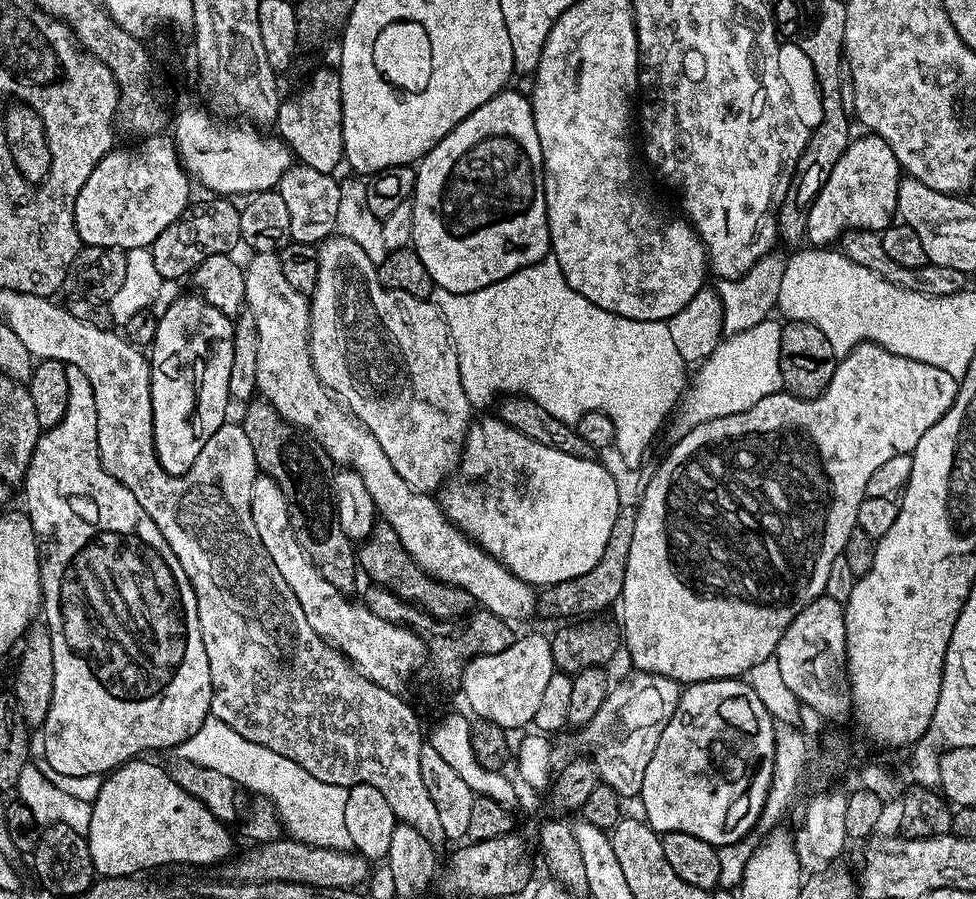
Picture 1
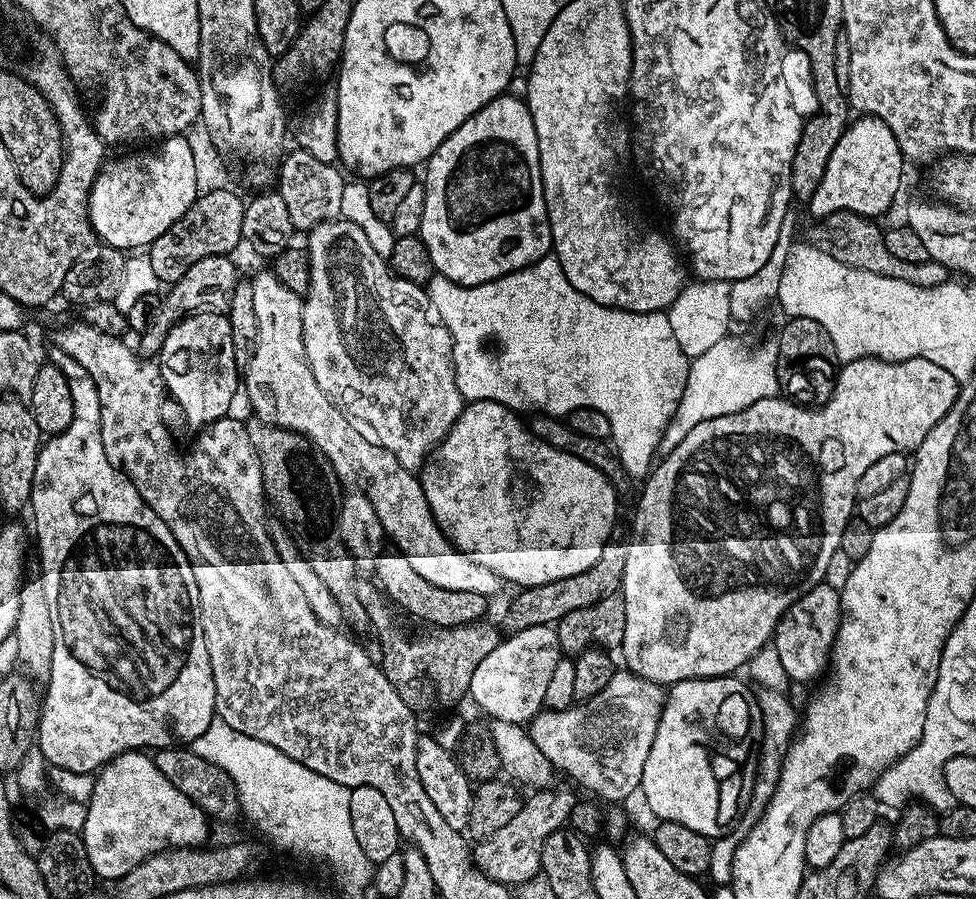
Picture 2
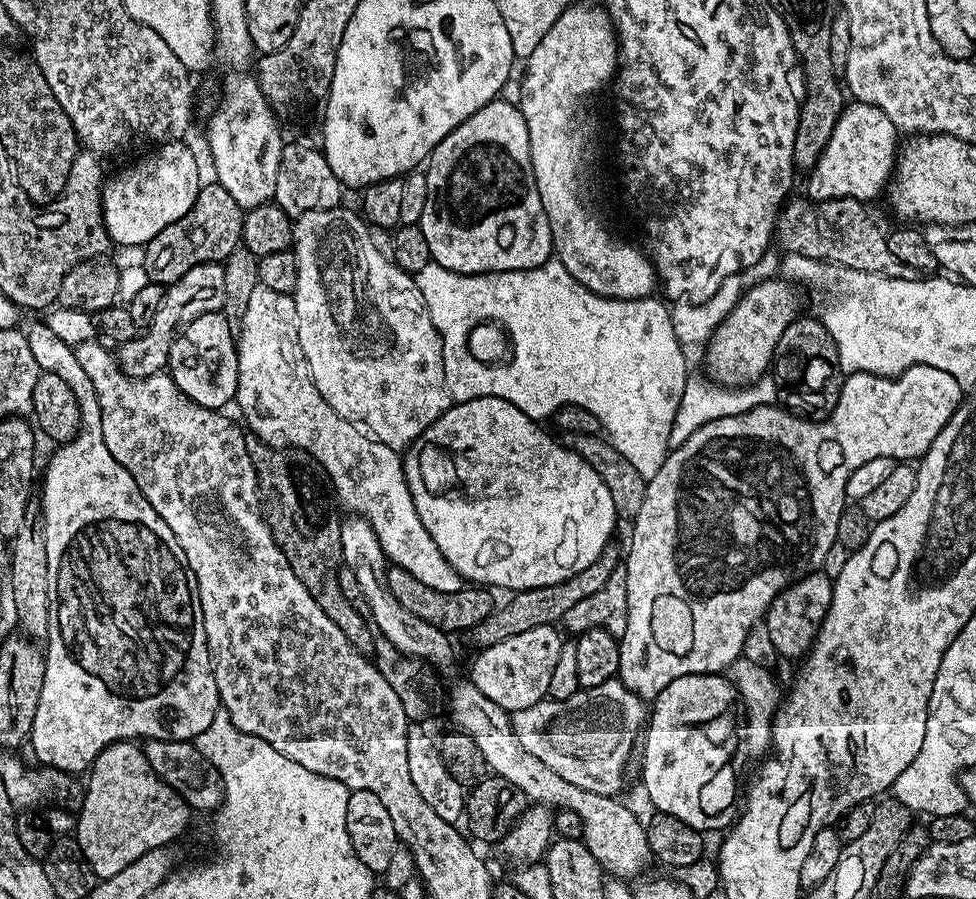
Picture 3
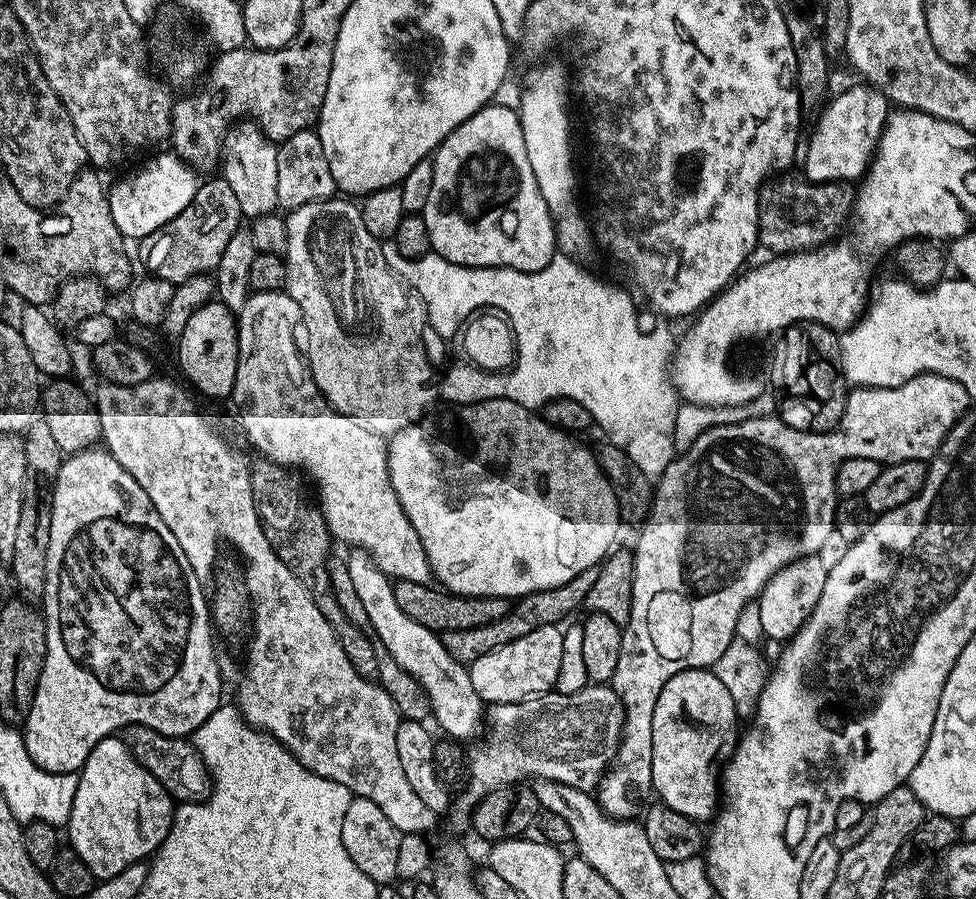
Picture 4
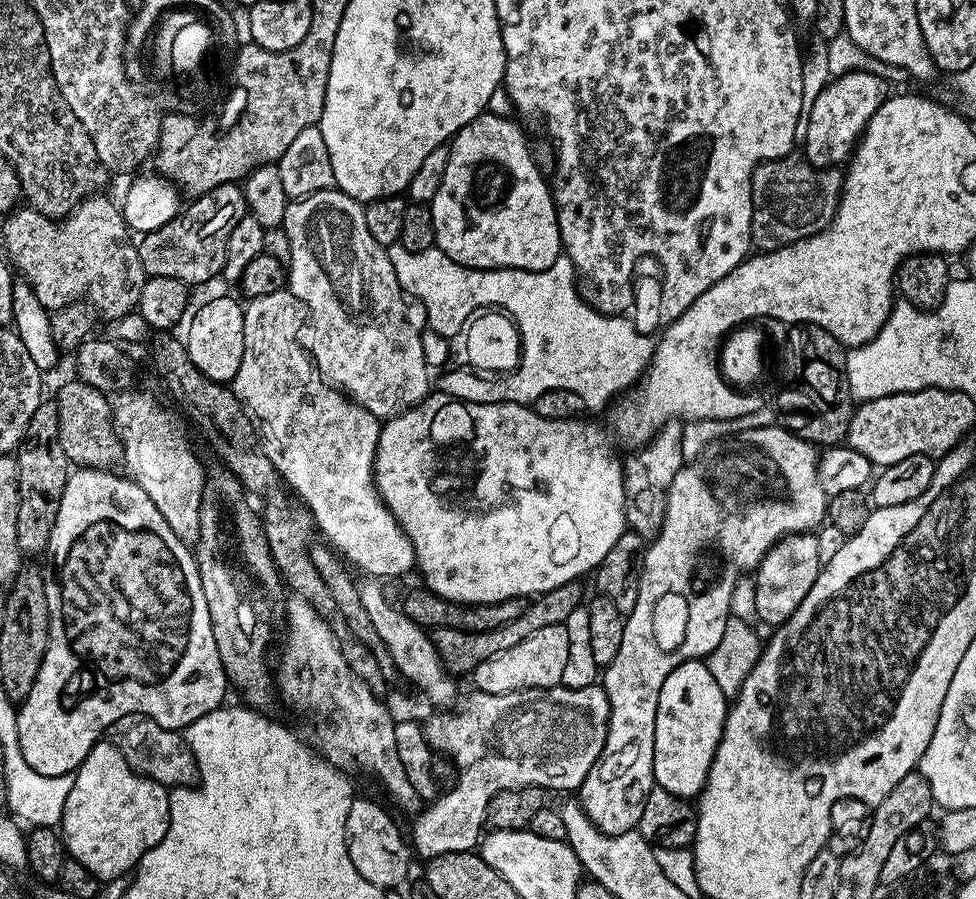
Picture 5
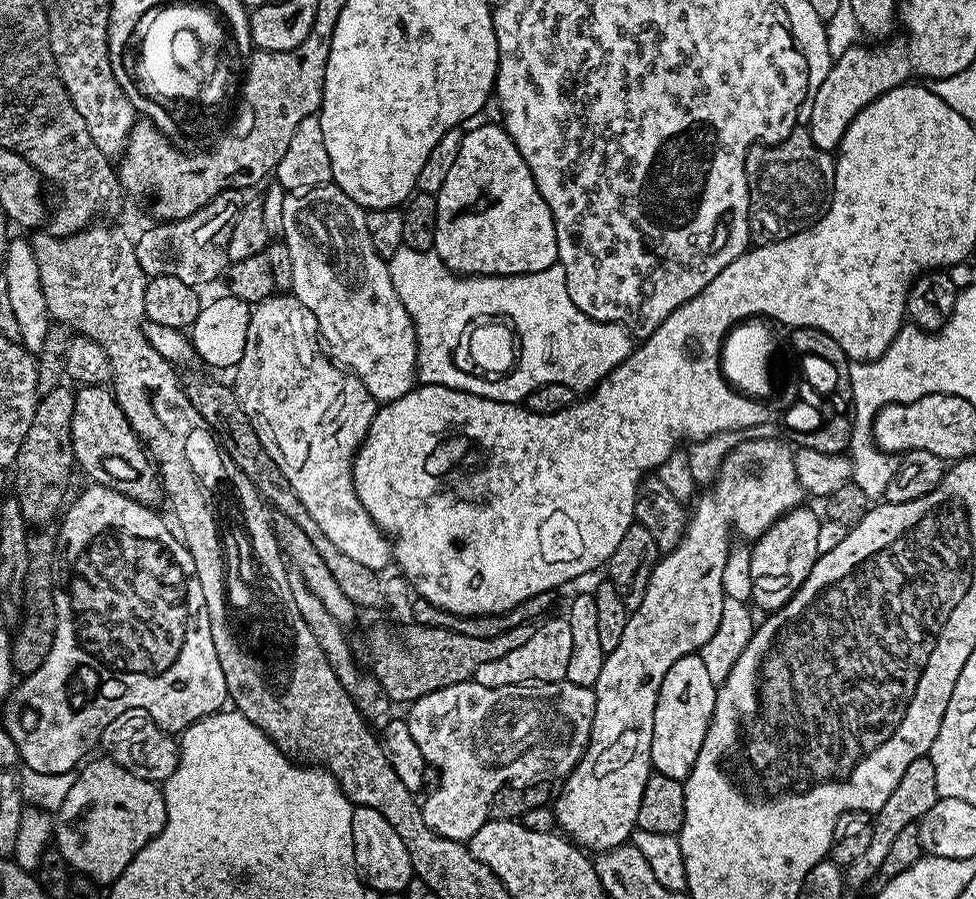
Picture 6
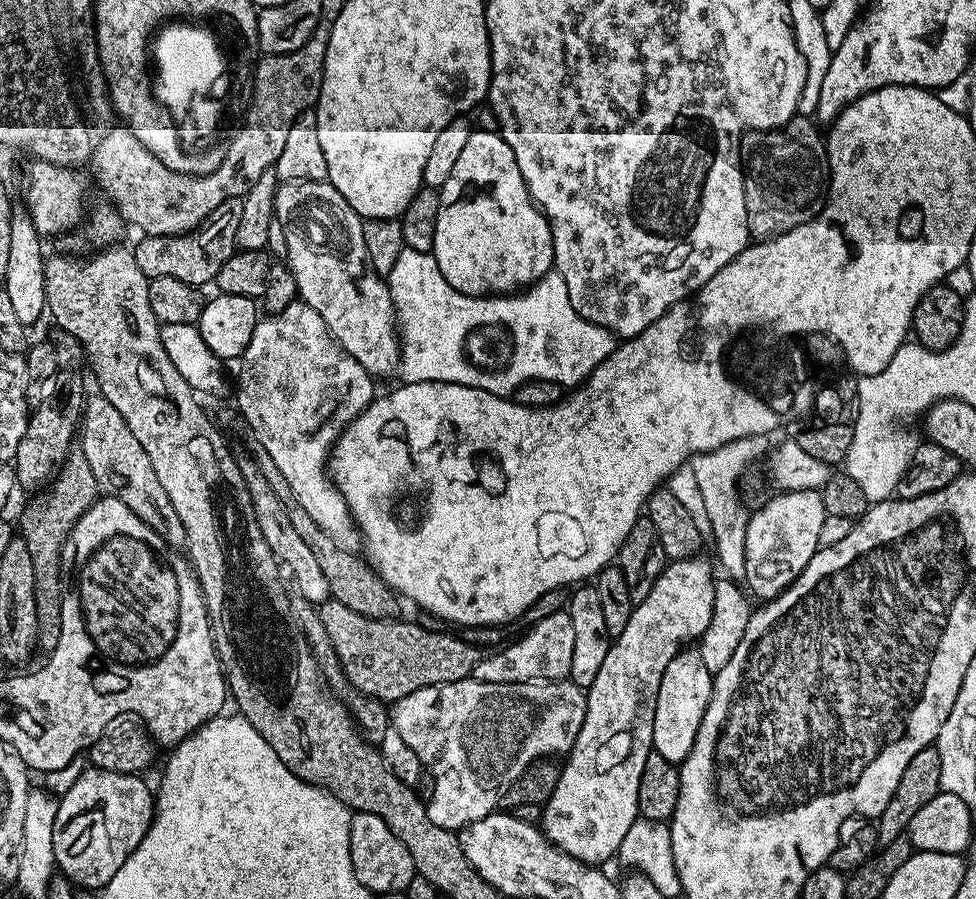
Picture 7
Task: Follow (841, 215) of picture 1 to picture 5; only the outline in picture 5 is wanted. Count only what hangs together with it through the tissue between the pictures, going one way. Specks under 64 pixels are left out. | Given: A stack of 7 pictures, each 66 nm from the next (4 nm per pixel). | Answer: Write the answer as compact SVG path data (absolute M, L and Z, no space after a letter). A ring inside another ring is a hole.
M852 72L829 79L829 84L813 100L811 97L806 108L806 123L802 128L802 155L815 168L835 169L853 155L865 126L870 118L874 118L874 110L878 110L886 99L884 84L873 72Z

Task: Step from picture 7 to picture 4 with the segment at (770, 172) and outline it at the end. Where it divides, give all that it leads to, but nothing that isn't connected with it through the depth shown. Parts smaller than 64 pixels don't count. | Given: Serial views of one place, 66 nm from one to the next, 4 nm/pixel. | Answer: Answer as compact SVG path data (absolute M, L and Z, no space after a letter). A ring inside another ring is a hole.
M792 175L773 179L760 194L758 244L761 249L769 248L772 254L807 252L833 243L841 235L840 227L847 220L849 223L854 212L851 183L813 184L811 180Z

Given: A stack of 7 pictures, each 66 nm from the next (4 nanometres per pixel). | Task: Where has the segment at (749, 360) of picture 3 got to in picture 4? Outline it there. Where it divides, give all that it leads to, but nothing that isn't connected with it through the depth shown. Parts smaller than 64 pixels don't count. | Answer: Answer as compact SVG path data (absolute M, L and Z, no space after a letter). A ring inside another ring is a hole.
M844 238L807 252L776 254L768 259L772 260L737 275L691 321L692 328L685 330L684 337L681 340L679 337L670 375L676 391L687 403L701 404L702 407L734 407L752 400L753 384L744 376L728 372L728 344L739 336L787 330L797 322L847 330L860 319L870 303L868 264L860 260L859 254Z

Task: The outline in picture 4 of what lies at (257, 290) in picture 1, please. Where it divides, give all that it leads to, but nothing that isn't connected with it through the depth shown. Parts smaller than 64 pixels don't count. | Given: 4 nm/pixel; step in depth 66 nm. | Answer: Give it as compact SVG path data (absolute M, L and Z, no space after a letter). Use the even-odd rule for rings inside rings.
M287 291L278 292L252 292L248 301L244 303L238 310L238 370L236 371L236 381L232 387L231 399L236 400L236 404L240 407L240 424L244 427L244 432L248 435L248 440L257 448L261 457L273 460L276 464L285 465L293 470L300 470L304 467L308 471L307 479L316 483L315 495L318 497L318 503L324 521L328 523L328 531L332 533L337 541L345 540L348 546L355 546L364 549L368 556L375 564L388 575L393 581L405 580L406 582L422 582L423 584L432 584L434 577L432 567L426 558L426 550L422 546L422 538L418 538L418 530L414 530L414 526L410 526L410 518L406 518L406 514L400 505L400 498L394 494L394 486L390 482L390 474L388 473L388 450L386 447L385 437L380 436L377 432L370 431L365 424L361 424L359 420L355 420L353 416L343 416L342 413L336 411L328 405L323 394L318 390L318 386L312 380L312 374L308 370L305 357L296 349L296 332L292 329L292 319L300 316L300 307L294 302L294 298L288 296Z

